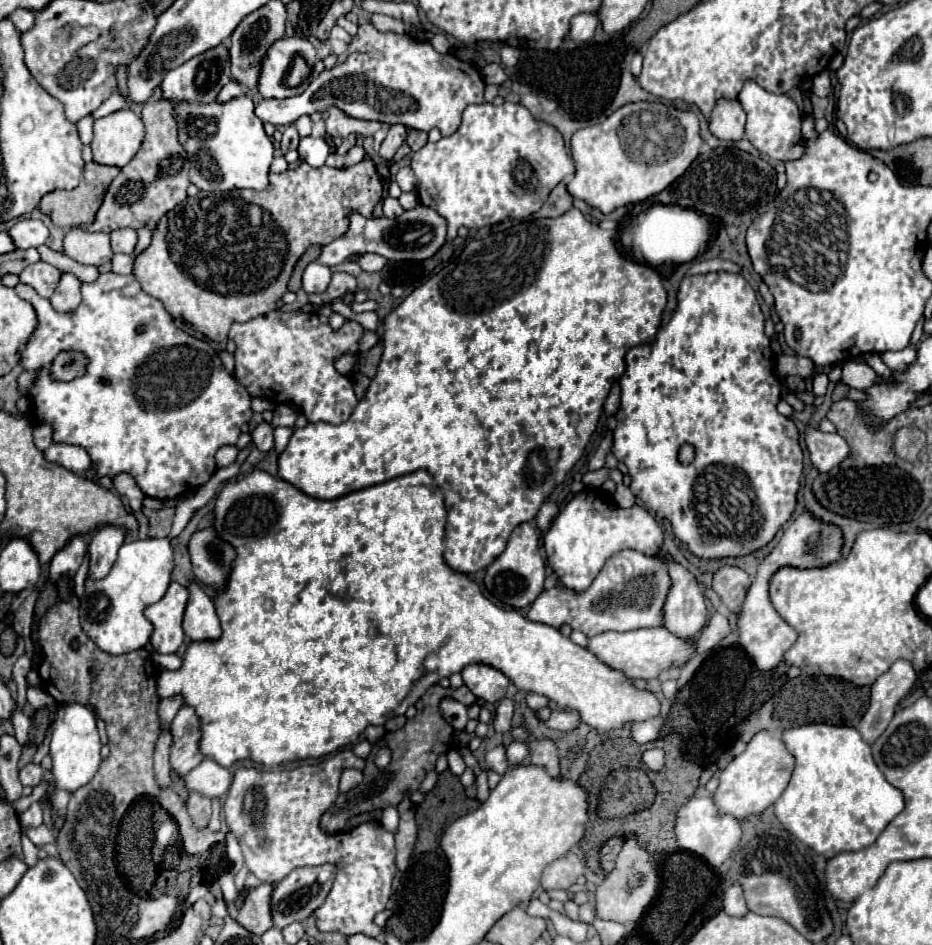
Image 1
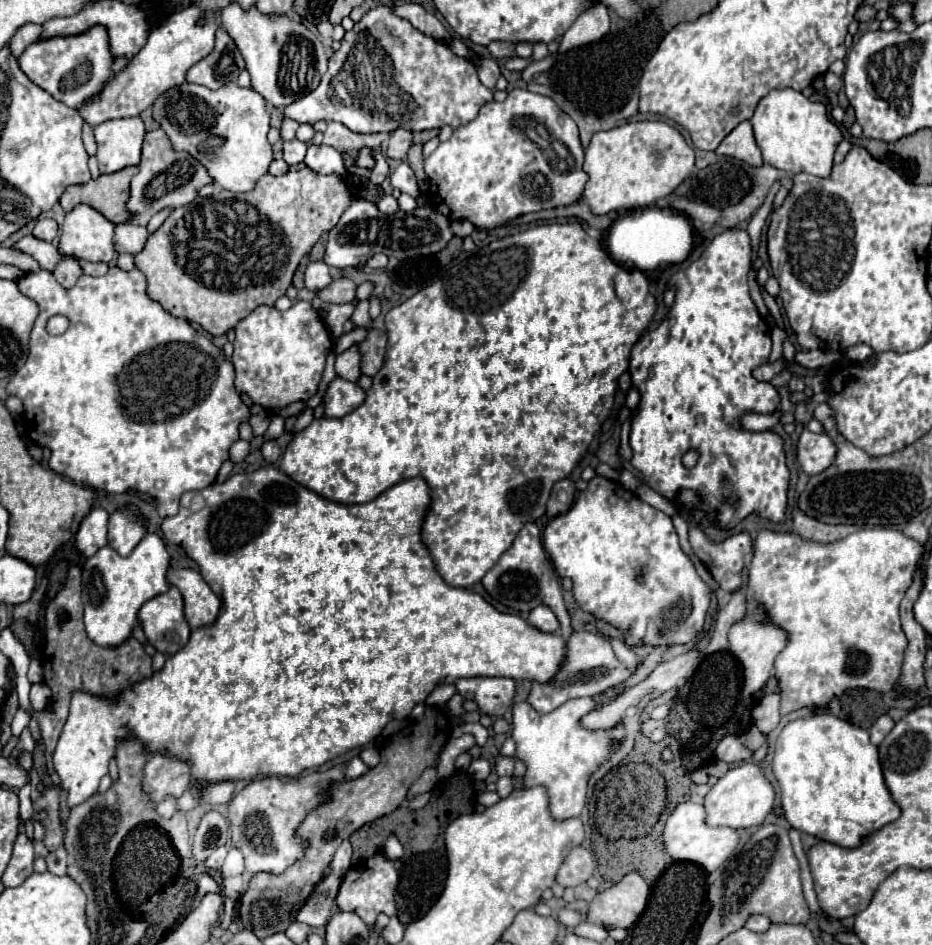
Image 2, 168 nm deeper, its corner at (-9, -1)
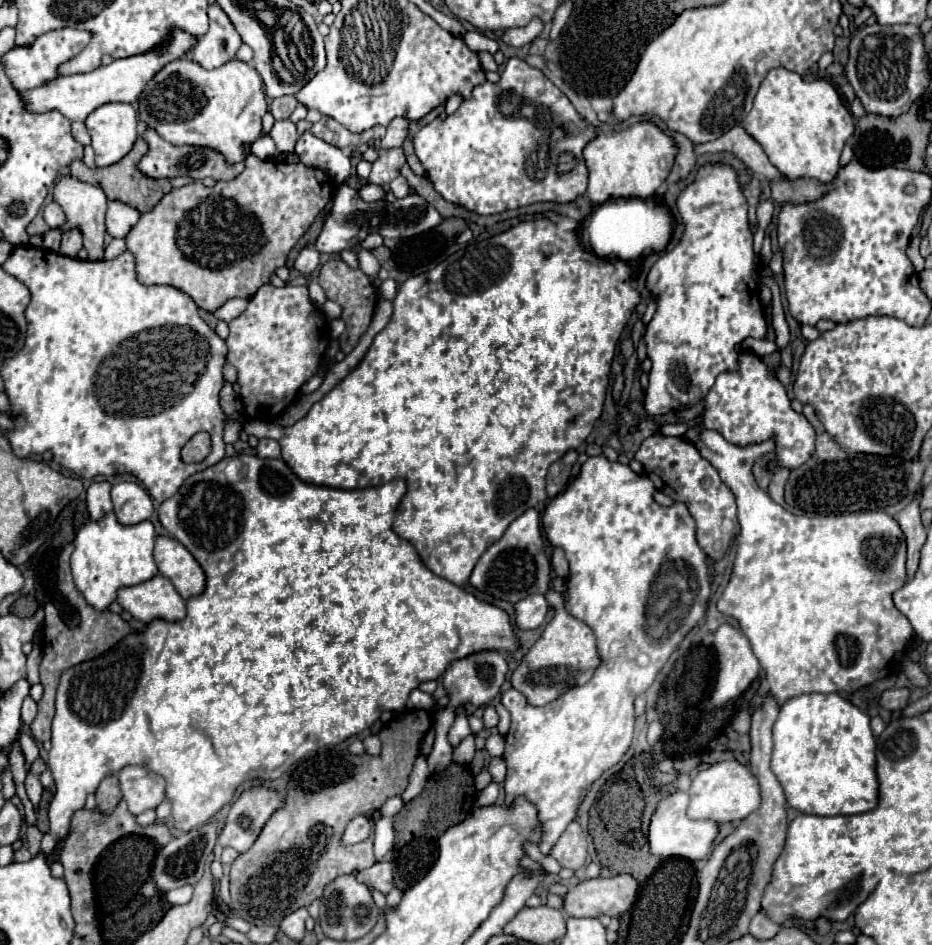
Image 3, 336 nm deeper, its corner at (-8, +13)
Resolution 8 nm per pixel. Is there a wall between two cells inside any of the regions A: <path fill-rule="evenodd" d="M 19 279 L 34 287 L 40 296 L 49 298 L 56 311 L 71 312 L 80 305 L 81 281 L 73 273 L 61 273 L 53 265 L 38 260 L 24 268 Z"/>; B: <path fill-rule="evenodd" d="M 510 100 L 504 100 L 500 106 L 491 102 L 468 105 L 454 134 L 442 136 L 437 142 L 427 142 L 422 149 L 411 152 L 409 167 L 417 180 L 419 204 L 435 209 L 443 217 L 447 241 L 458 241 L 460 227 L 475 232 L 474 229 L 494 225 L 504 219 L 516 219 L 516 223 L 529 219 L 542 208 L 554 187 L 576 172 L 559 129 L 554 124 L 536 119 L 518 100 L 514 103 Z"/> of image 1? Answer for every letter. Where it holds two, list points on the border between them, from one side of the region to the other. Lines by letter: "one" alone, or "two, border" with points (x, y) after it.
A: two, border (61, 273), (56, 285), (49, 297)
B: one

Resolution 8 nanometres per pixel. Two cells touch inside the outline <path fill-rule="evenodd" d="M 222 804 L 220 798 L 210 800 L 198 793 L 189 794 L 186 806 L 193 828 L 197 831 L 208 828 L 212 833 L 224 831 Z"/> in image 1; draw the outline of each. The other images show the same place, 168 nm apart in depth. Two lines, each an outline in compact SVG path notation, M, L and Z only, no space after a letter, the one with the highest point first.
M193 793L189 794L186 806L193 828L197 831L207 829L212 815L211 800L198 793Z
M218 798L218 799L212 799L211 800L211 805L212 805L212 815L210 816L210 821L208 821L209 825L208 825L208 829L210 829L210 831L212 831L212 833L215 832L221 832L225 830L225 826L223 824L222 821L222 816L223 816L223 812L222 812L222 799Z

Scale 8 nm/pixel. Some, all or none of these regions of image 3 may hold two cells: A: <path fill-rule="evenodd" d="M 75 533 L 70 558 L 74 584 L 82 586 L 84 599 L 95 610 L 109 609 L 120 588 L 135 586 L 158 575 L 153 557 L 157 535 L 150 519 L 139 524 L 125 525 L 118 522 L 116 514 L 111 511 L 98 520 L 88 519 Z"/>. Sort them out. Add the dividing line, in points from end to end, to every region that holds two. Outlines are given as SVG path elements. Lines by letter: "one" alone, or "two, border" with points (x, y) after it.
A: one

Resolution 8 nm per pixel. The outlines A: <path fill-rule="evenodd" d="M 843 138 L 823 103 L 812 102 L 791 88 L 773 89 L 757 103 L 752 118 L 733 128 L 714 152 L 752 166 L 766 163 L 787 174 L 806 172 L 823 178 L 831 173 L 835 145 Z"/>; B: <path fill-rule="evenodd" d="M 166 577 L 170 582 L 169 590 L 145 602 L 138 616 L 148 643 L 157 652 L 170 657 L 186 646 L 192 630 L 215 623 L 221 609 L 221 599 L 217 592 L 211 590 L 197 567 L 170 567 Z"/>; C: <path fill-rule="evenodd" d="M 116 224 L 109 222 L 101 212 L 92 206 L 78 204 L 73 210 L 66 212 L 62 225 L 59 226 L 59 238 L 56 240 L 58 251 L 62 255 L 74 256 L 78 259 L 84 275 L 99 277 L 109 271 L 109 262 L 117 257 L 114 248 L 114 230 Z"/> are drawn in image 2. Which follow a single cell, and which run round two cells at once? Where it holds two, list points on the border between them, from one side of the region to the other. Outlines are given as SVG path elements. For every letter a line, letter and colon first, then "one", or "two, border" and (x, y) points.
A: two, border (750, 120), (753, 137), (763, 162)
B: two, border (170, 585), (174, 585), (182, 595), (185, 621), (192, 629)
C: two, border (78, 259), (87, 259), (93, 262), (102, 261), (107, 264)

